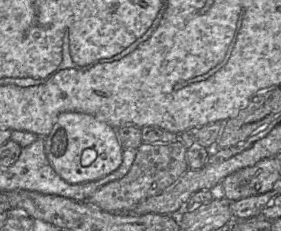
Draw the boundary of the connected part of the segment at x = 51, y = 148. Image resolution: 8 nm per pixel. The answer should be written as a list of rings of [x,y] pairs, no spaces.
[[[60,113],[44,142],[45,153],[52,168],[70,184],[102,179],[116,171],[123,161],[124,149],[119,142],[116,129],[87,113]]]

